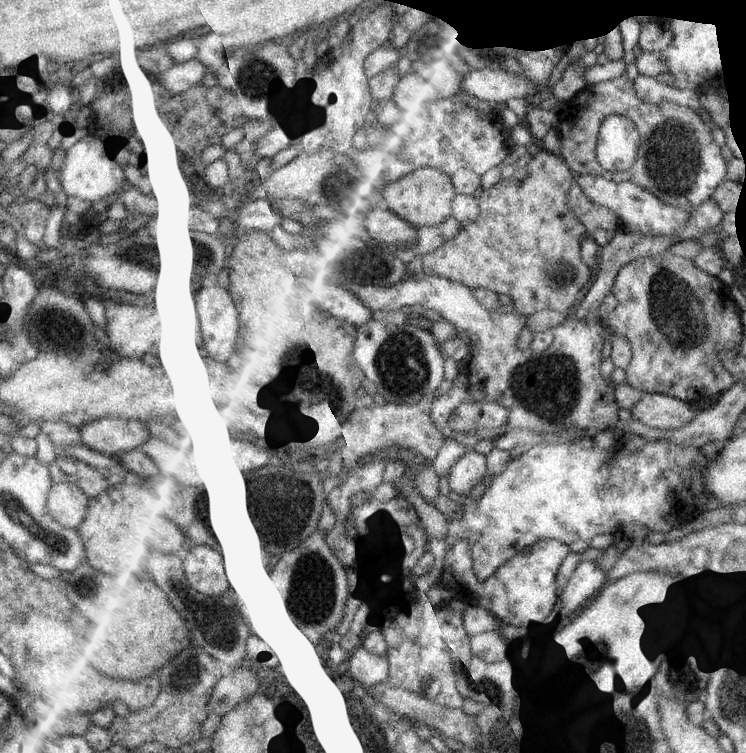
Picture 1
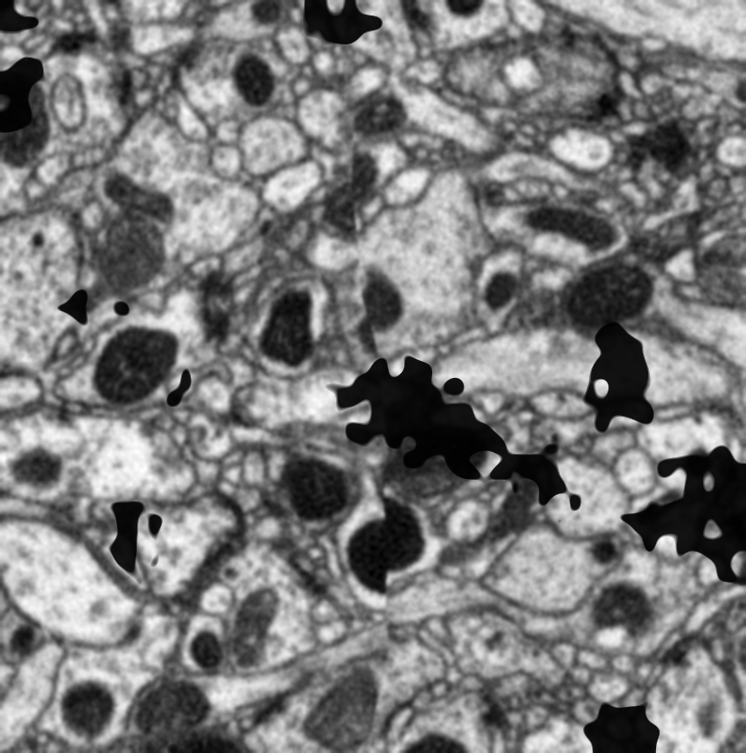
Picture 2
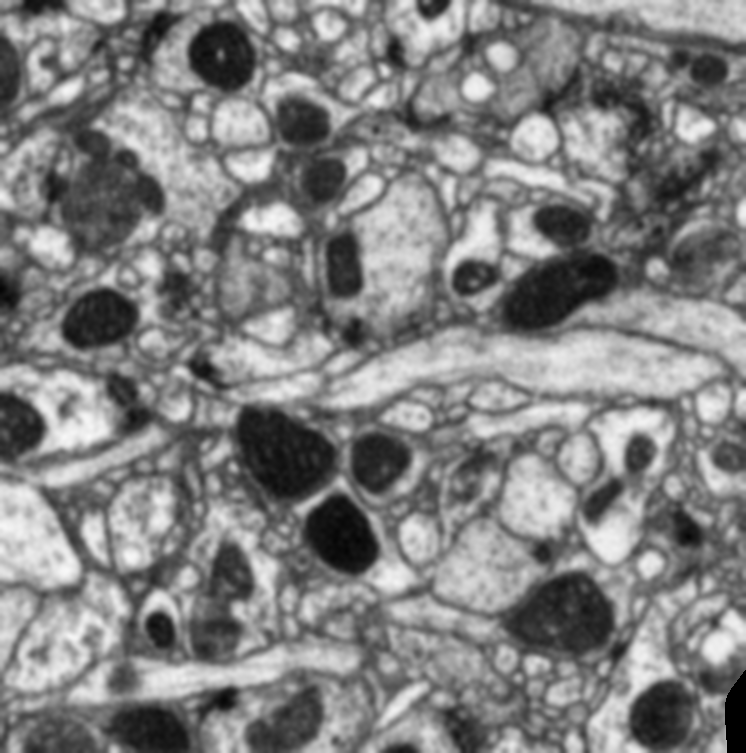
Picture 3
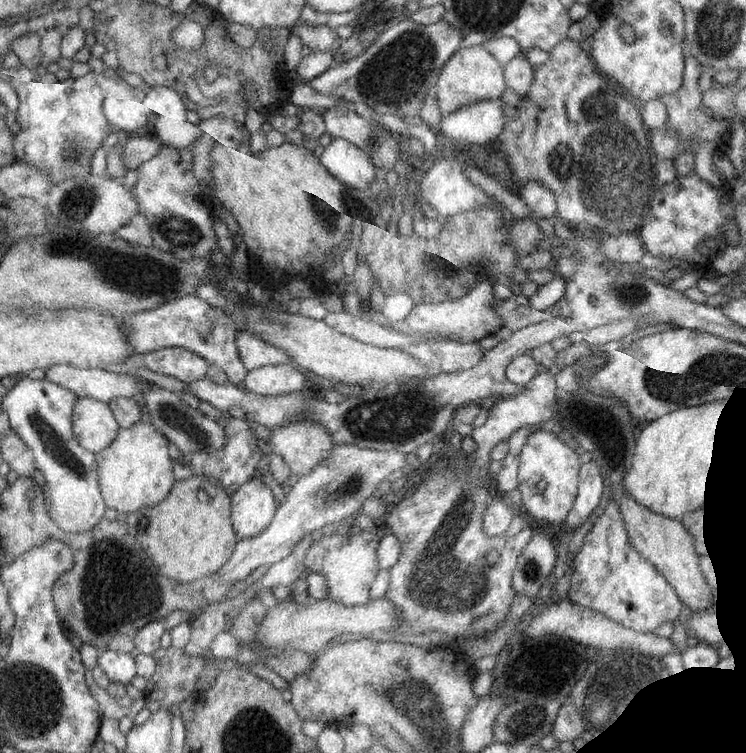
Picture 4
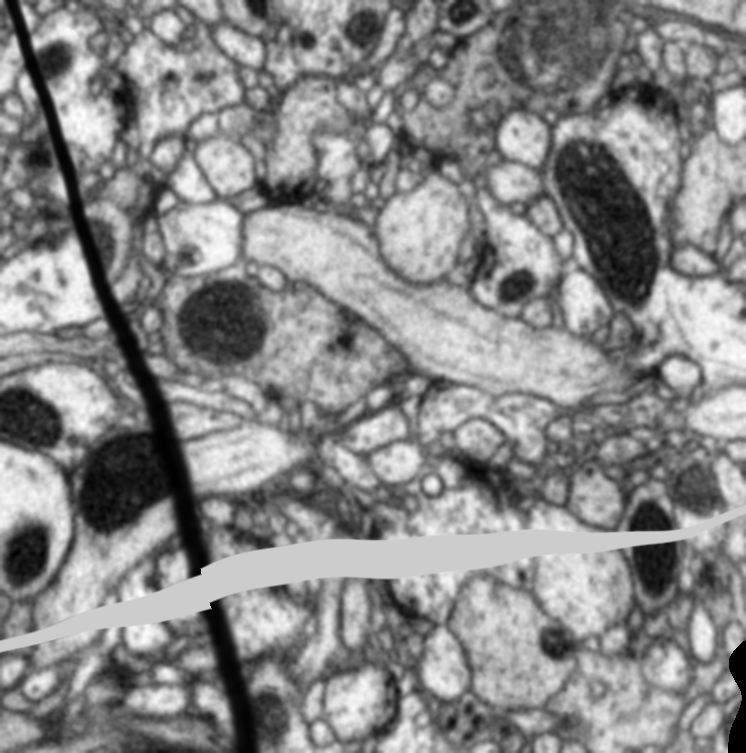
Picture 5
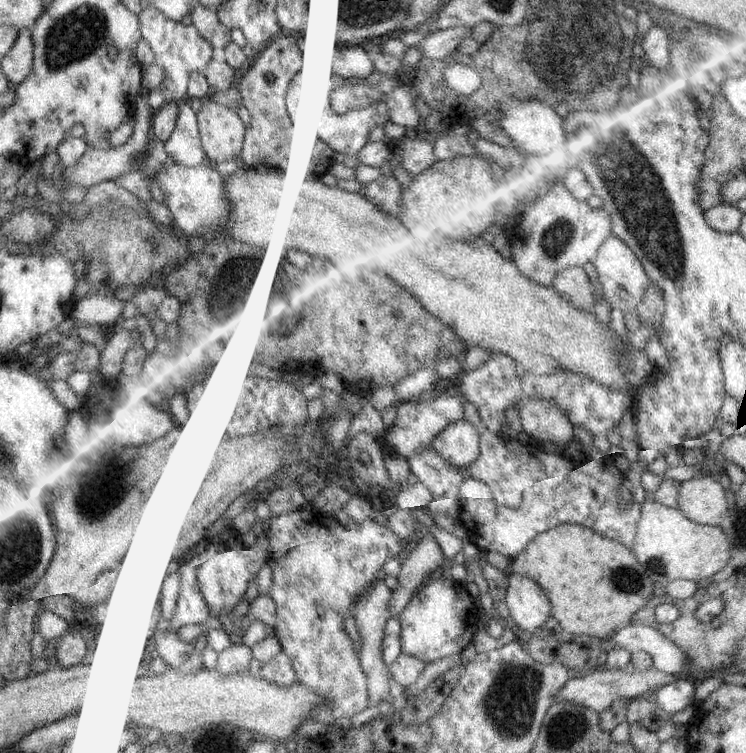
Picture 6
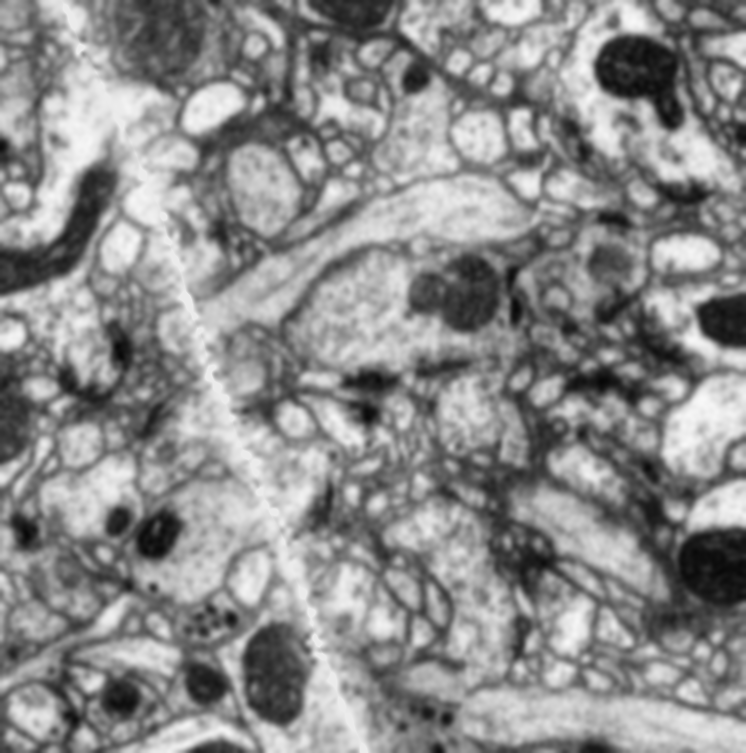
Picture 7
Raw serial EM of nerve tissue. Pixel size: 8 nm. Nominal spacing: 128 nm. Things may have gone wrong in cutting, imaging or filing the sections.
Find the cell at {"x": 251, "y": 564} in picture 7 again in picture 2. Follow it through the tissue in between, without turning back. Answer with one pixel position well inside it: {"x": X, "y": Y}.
{"x": 468, "y": 523}

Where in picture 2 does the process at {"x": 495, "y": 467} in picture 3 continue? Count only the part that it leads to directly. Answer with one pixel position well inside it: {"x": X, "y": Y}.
{"x": 525, "y": 494}

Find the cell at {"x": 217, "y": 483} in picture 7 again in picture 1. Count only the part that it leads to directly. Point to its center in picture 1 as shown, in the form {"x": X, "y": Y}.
{"x": 126, "y": 637}

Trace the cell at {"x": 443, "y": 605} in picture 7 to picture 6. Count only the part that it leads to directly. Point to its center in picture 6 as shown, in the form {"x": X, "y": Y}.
{"x": 372, "y": 616}

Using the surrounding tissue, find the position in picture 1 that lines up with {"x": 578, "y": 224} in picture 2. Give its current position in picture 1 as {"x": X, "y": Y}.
{"x": 93, "y": 255}

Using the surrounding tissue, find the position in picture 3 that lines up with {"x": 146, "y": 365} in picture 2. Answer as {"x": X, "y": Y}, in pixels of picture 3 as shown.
{"x": 121, "y": 319}

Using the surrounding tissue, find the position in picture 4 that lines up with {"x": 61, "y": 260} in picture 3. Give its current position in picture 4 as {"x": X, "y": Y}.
{"x": 657, "y": 233}

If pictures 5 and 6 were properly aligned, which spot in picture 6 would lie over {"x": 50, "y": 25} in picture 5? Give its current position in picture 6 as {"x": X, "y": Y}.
{"x": 67, "y": 6}

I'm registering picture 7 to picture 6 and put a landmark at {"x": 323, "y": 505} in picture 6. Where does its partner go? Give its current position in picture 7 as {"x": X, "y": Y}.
{"x": 431, "y": 493}

